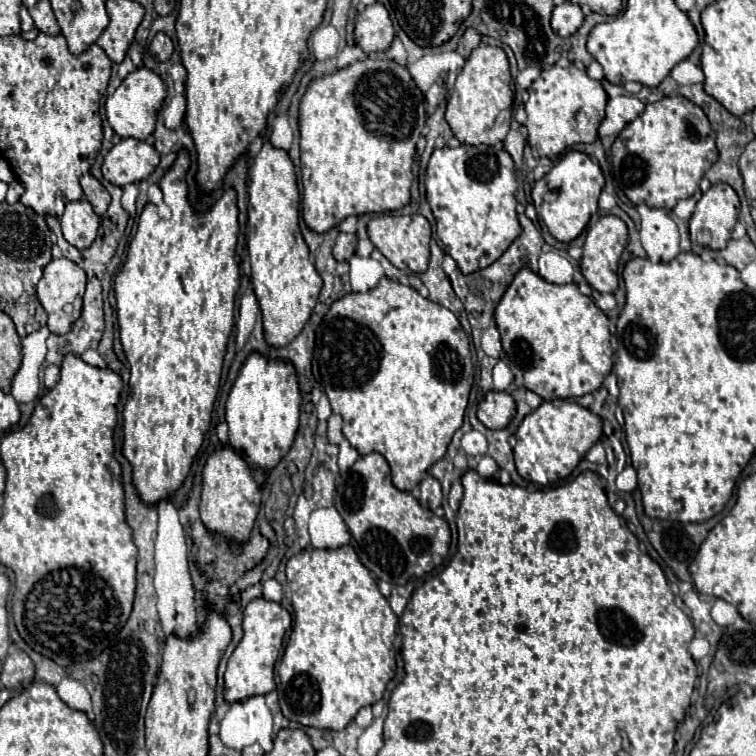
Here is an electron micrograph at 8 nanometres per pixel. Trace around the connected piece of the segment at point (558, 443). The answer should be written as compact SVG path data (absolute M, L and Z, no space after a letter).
M542 402L540 408L532 410L516 430L516 446L514 446L514 462L516 470L524 480L530 480L540 486L554 484L578 466L584 454L594 446L602 436L602 418L588 408L578 404L562 404L554 406L550 402Z

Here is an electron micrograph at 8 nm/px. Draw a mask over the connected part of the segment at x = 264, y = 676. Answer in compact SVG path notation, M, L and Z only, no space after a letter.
M254 598L244 608L244 636L228 660L224 674L224 698L228 702L238 702L254 694L268 694L276 688L274 664L280 654L284 634L292 626L292 615L278 602L268 602L266 598Z

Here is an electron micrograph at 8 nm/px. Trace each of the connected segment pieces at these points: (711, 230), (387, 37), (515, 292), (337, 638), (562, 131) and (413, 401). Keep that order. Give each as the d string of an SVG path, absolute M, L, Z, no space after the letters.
M728 184L712 186L698 200L696 212L690 218L690 238L692 238L692 242L708 246L712 250L722 250L730 240L730 234L732 234L736 218L738 218L738 210L740 210L740 200L738 200L738 194L734 192L732 186L728 186Z
M380 2L366 6L356 16L354 40L366 54L378 54L388 50L394 40L394 26L388 10Z
M522 268L494 312L496 326L502 336L502 348L508 360L518 366L524 374L524 386L544 400L552 398L578 398L590 392L596 392L602 386L604 376L612 370L612 346L610 346L610 330L606 314L594 304L592 298L584 296L576 283L550 284L530 268Z
M352 546L334 550L302 550L286 564L286 580L292 592L294 628L288 638L278 674L282 714L300 724L320 730L344 730L360 708L376 704L386 684L396 676L396 626L398 618L388 600L380 594L370 572L360 564Z
M554 64L548 70L542 70L528 88L528 100L524 104L528 114L528 120L524 124L528 130L528 144L536 148L540 156L554 160L572 144L594 142L598 138L598 126L604 118L606 100L608 96L602 84L588 78L586 70L576 68L574 64Z
M382 278L376 288L368 290L364 294L354 294L354 292L346 294L346 296L342 296L340 300L336 300L330 306L330 310L324 316L322 324L316 328L314 362L318 366L316 380L320 382L322 390L330 398L332 410L342 416L342 420L344 420L342 432L344 432L346 440L352 444L352 448L356 448L360 456L364 456L368 452L380 452L388 460L388 464L392 468L392 482L394 482L394 486L398 490L412 492L420 484L420 480L424 478L422 474L434 462L438 462L446 454L448 442L452 440L452 434L462 426L462 420L464 420L464 410L466 410L466 404L468 404L468 394L470 394L470 388L472 388L472 382L474 382L474 364L472 364L472 354L470 354L470 340L464 334L458 318L448 308L444 308L444 306L440 306L436 302L430 302L428 298L422 298L414 288L402 286L400 282L390 280L390 278Z

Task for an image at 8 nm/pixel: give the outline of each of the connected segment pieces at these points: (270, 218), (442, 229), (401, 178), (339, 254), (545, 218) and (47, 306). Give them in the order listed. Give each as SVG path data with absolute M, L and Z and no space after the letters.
M270 142L262 144L262 150L254 158L254 166L250 168L250 186L248 186L248 254L252 262L252 288L258 298L258 306L262 312L264 338L270 346L282 348L290 344L306 326L316 306L318 294L322 290L322 278L318 276L314 264L308 256L308 246L300 234L298 226L300 214L300 192L296 184L296 174L292 162L284 150L274 148Z
M458 146L458 148L436 148L426 168L426 200L436 218L436 242L454 258L462 274L472 274L496 262L500 254L514 242L522 232L516 218L516 171L514 162L506 150L492 146Z
M370 56L330 76L316 78L300 102L300 154L302 154L302 218L316 234L326 234L348 216L384 214L400 210L410 200L412 162L416 142L426 124L424 96L408 70L384 56Z
M340 232L338 240L334 244L334 250L332 250L334 258L338 262L346 262L348 258L352 258L354 252L356 252L356 234L342 234Z
M570 150L554 164L554 168L544 178L540 178L534 184L532 202L546 230L560 242L572 242L586 228L592 212L598 210L602 186L604 186L604 176L600 166L592 162L590 156Z
M68 258L52 260L44 268L44 274L36 286L36 292L38 292L38 300L42 302L42 306L48 314L48 330L52 334L66 334L68 330L72 330L72 322L76 322L76 318L80 318L84 288L86 288L86 274L72 260L68 260Z

